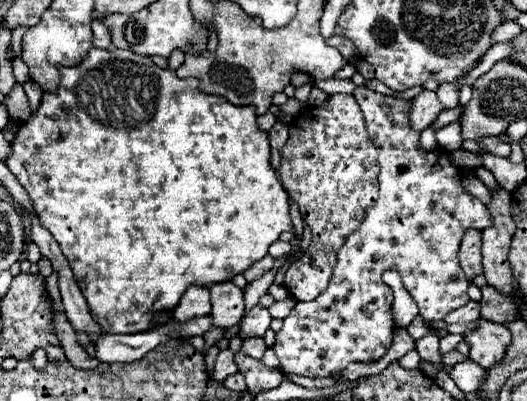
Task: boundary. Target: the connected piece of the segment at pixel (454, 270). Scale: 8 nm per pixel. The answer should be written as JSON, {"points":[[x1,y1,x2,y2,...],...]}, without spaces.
{"points":[[358,86,354,90,354,98,362,108,370,140,378,148,380,196,376,204,366,210,366,218,362,220,362,226,338,250,338,264,334,268,326,292,322,292,318,300,298,302,290,312,290,316,284,318,282,330,276,332,274,352,280,360,282,372,286,374,326,378,342,372,342,368,346,368,352,362,378,360,386,354,394,334,392,288,382,280,382,274,386,270,398,270,404,288,416,300,420,308,420,316,426,322,438,322,448,312,468,304,470,302,466,294,468,282,458,262,460,240,464,236,464,230,468,228,484,230,492,224,486,206,462,190,460,170,450,164,448,154,444,150,436,150,436,152,420,150,418,134,408,126,408,110,410,110,408,100,382,96,366,86]]}

